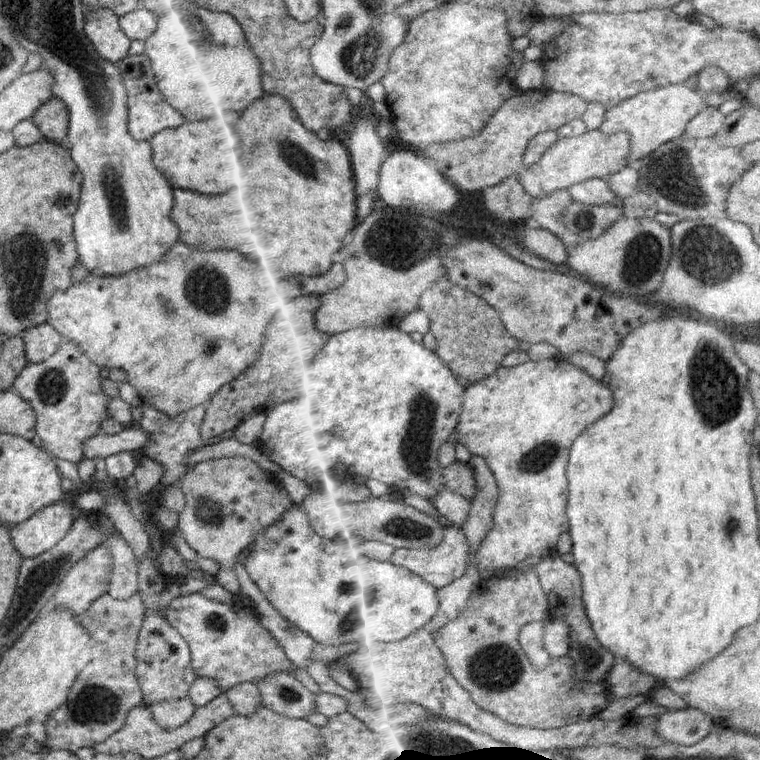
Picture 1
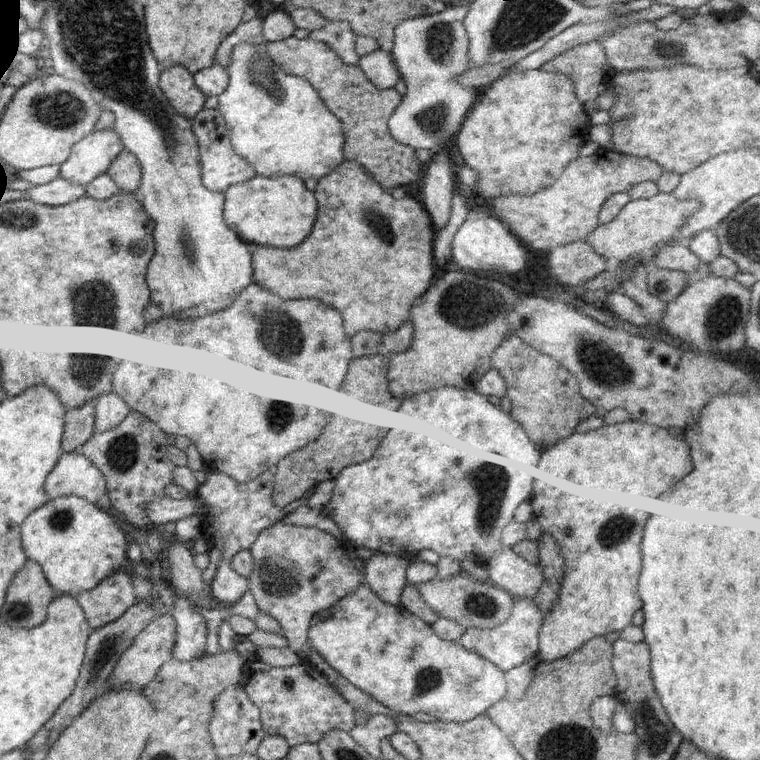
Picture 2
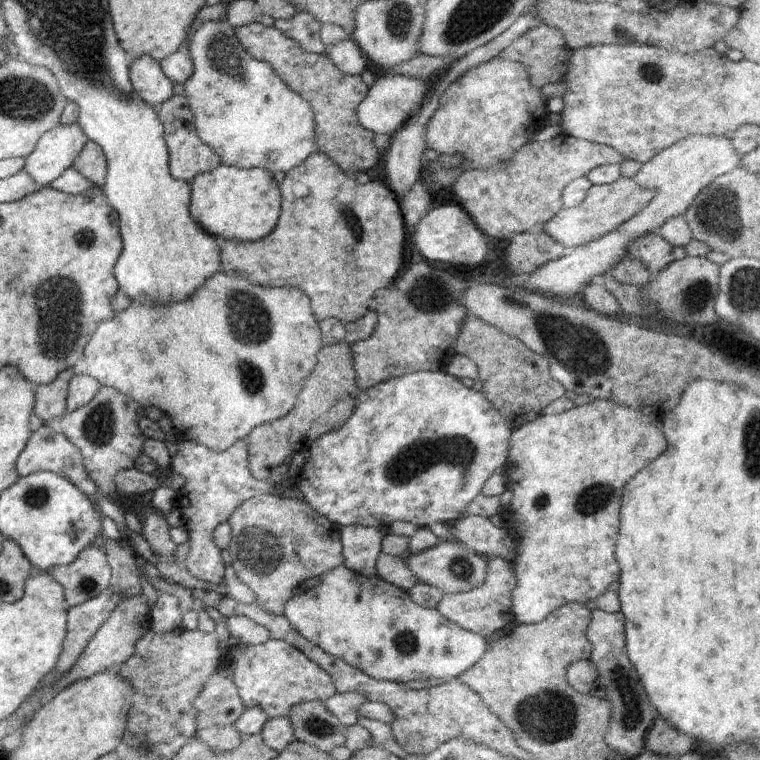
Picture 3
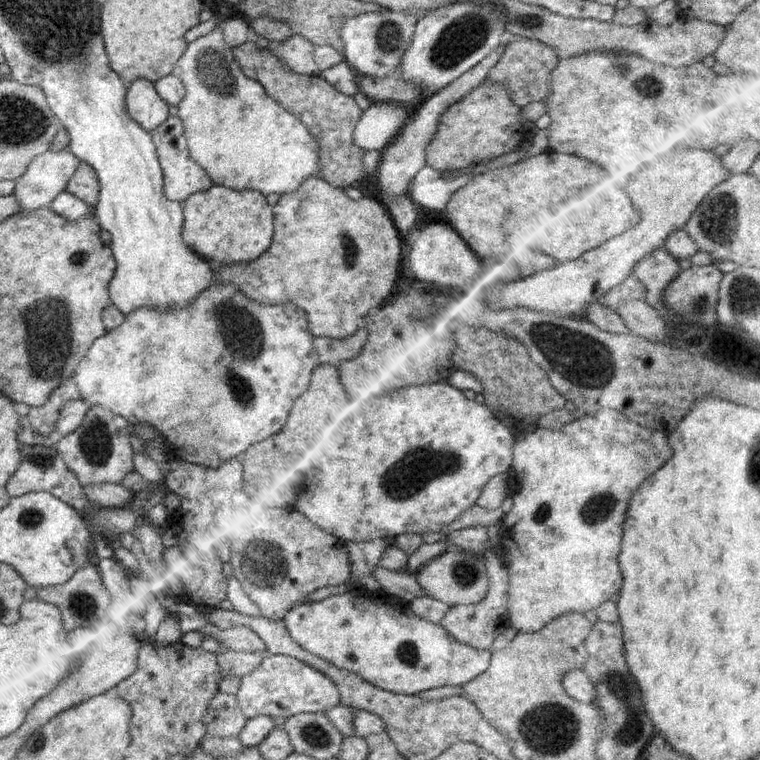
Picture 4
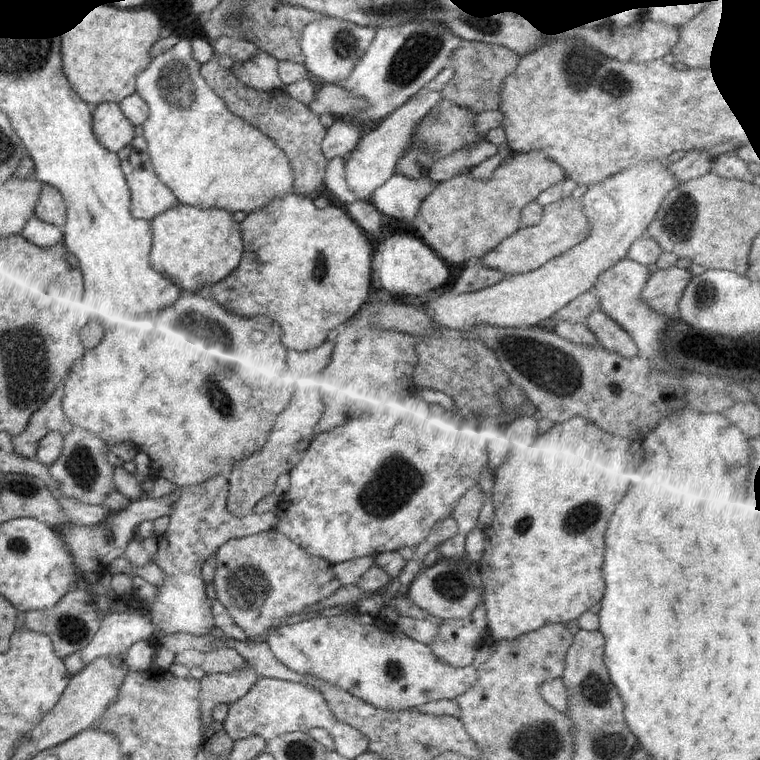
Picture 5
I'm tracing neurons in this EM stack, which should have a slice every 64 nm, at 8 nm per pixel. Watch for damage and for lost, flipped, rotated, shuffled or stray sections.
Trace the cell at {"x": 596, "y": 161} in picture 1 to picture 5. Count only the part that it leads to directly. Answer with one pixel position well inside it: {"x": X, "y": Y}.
{"x": 564, "y": 225}

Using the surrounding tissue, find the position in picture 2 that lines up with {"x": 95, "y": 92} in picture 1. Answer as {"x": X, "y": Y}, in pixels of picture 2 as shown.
{"x": 168, "y": 145}

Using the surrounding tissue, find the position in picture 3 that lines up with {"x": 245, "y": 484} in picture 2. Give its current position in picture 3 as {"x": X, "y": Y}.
{"x": 220, "y": 456}

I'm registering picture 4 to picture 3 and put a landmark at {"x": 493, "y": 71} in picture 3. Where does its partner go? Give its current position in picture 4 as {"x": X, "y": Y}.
{"x": 484, "y": 89}

